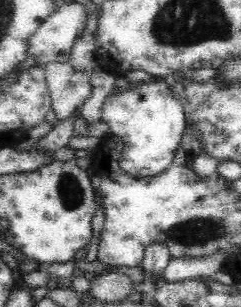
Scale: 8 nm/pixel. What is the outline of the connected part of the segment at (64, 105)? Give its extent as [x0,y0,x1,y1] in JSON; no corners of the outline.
[42,62,92,125]

